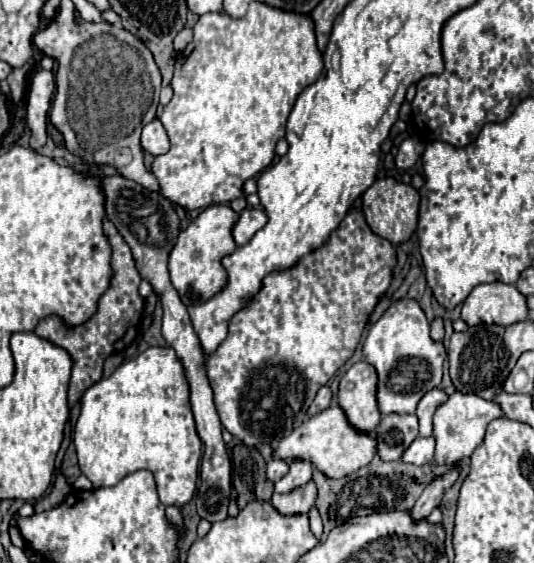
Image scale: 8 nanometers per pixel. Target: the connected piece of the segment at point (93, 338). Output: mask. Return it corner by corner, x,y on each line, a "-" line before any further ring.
107,218
104,219
104,233
106,233
106,237
110,241
110,247
112,247
114,279
112,279
110,289
106,291
106,295
102,295
102,299
98,303
98,313
88,323
84,323
80,327
74,327
74,329
66,329
60,323
58,317
44,319
34,329
34,333
38,337
50,341
52,345
56,345
64,351
68,351
68,355
72,357
72,377
70,377
70,389
68,389
70,409
76,407
82,393
90,385
94,385
98,379
102,379
106,357
116,353
116,351
124,351
136,339
138,327
140,327
140,321
142,321
142,315
144,315
144,299
138,293
138,285
140,285
142,277
136,269
136,259
132,257
132,251
130,251
128,243
122,241
120,233

